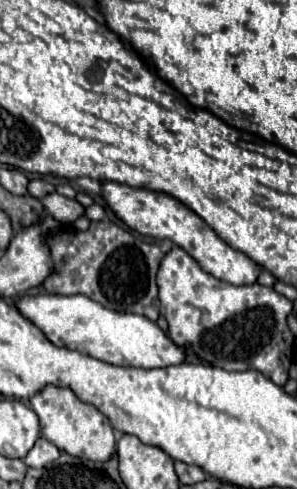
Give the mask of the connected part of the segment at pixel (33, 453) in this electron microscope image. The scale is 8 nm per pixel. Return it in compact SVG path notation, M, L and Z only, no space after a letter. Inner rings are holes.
M39 438L35 442L35 446L27 452L27 456L23 458L23 462L29 466L29 468L43 468L47 466L49 462L57 460L59 458L59 448L55 444L51 444L49 440L45 438Z

